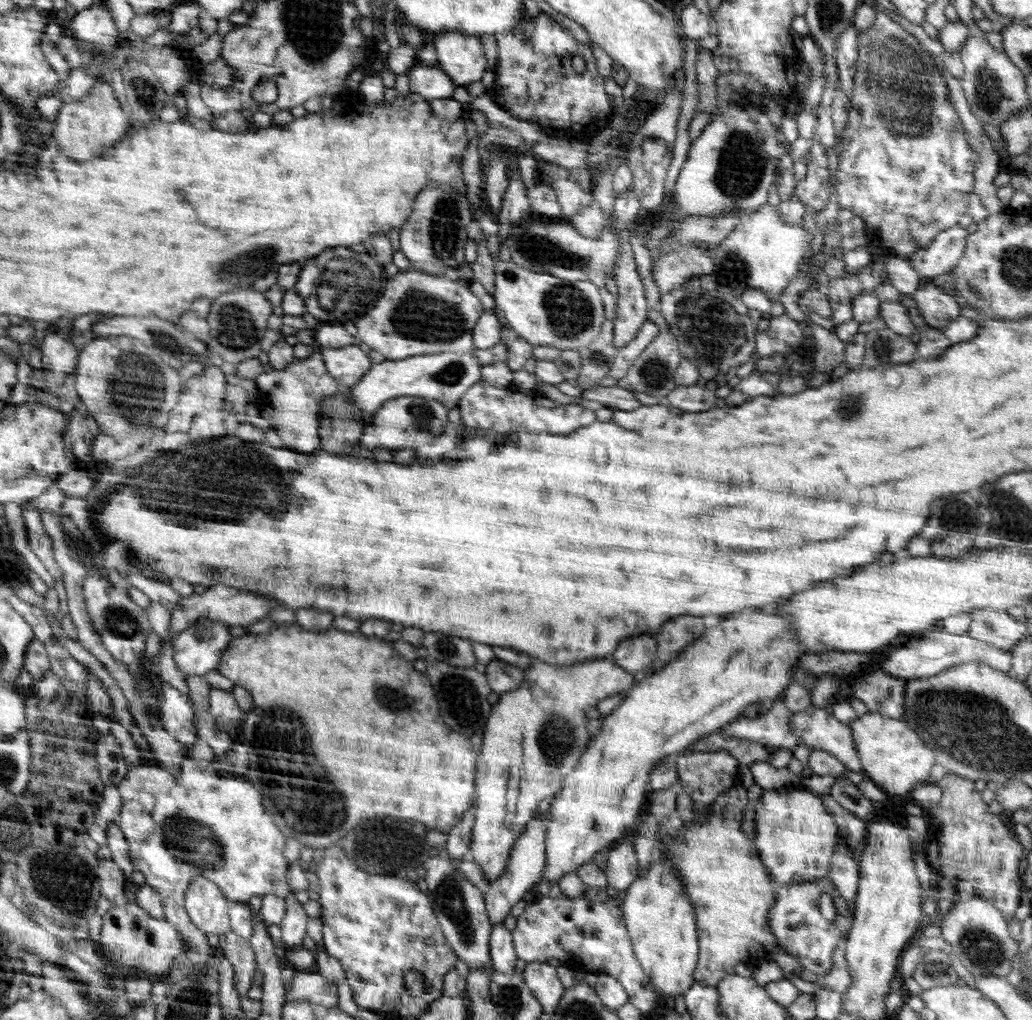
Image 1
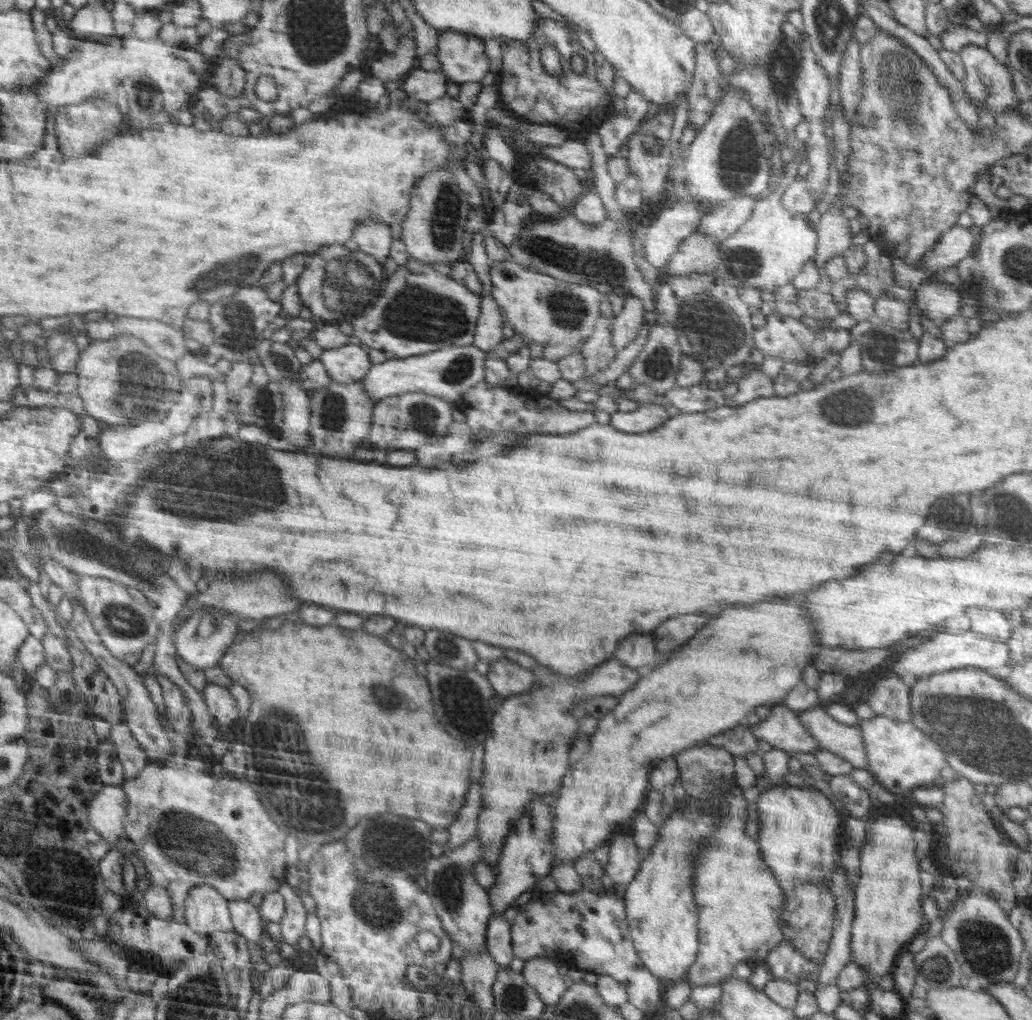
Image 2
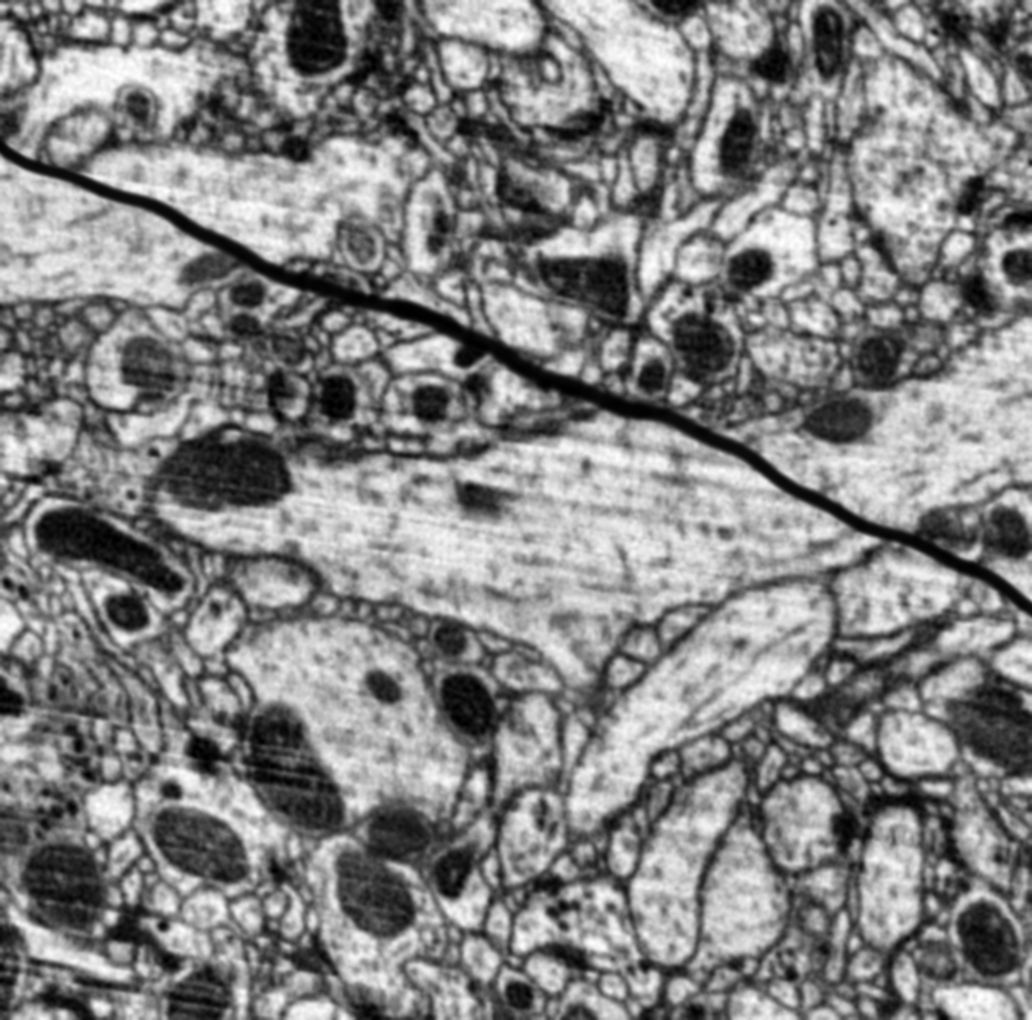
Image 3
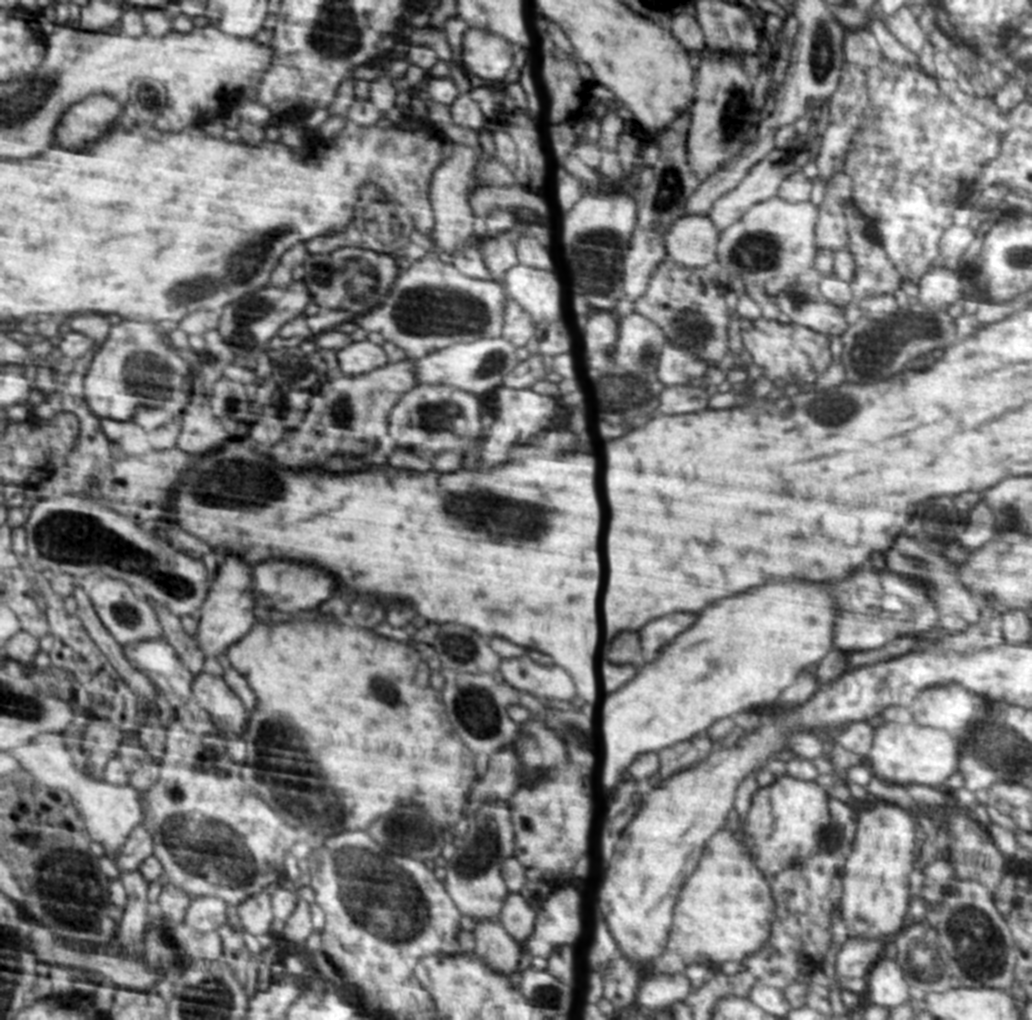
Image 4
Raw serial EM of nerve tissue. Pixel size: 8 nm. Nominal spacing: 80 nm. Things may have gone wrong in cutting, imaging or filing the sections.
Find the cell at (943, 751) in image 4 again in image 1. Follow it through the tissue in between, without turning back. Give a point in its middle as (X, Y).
(894, 757)

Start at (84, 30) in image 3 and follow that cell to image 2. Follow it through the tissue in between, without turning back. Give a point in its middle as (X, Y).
(93, 23)

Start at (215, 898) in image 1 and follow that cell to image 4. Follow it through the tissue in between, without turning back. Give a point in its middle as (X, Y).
(206, 914)

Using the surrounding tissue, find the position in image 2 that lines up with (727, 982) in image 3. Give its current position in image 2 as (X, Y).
(726, 985)

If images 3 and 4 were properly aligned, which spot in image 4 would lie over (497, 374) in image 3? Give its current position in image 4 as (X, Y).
(508, 393)

